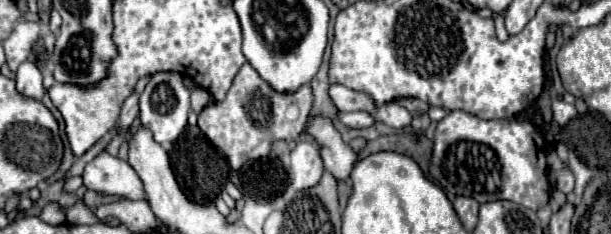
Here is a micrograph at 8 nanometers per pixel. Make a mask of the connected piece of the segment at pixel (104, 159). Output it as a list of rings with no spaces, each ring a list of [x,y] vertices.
[[[101,152],[85,166],[83,182],[89,190],[95,192],[115,194],[131,200],[145,198],[143,184],[135,170],[121,158],[111,156],[109,152]]]

